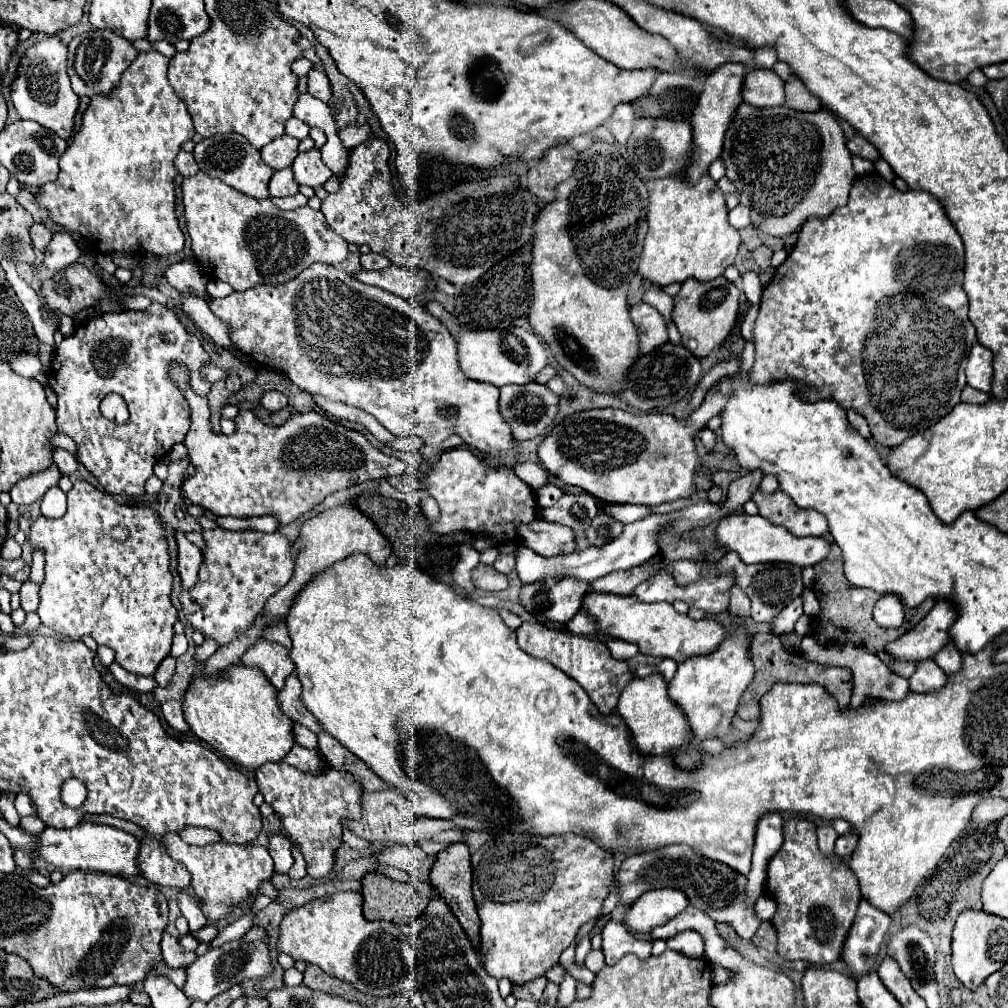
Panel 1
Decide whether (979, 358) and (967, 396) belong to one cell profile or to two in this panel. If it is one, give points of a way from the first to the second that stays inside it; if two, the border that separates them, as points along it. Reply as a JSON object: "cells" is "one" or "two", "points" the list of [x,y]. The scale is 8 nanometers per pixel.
{"cells":"two","points":[[967,384],[970,387],[973,387],[974,389],[979,389],[984,393],[991,394]]}

